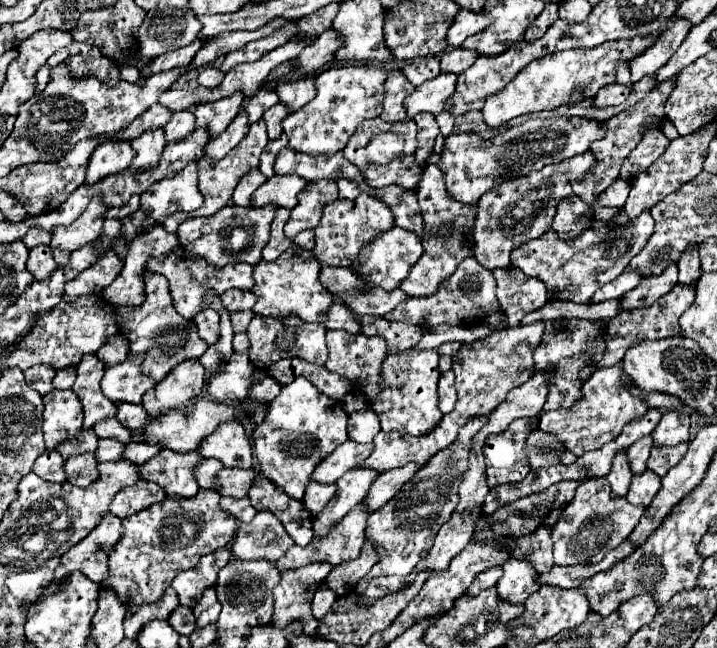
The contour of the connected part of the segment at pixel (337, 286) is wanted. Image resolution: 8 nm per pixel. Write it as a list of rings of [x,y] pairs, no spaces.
[[[322,266],[320,282],[336,296],[344,294],[350,288],[354,290],[356,286],[360,286],[360,278],[356,278],[356,274],[352,274],[350,268],[332,268],[332,266]]]

